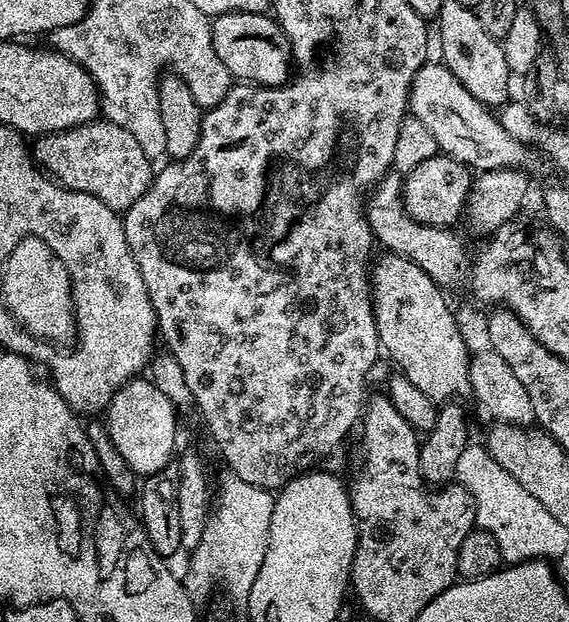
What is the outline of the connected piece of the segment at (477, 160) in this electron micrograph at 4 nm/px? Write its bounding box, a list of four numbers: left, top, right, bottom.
[408,63,536,173]

